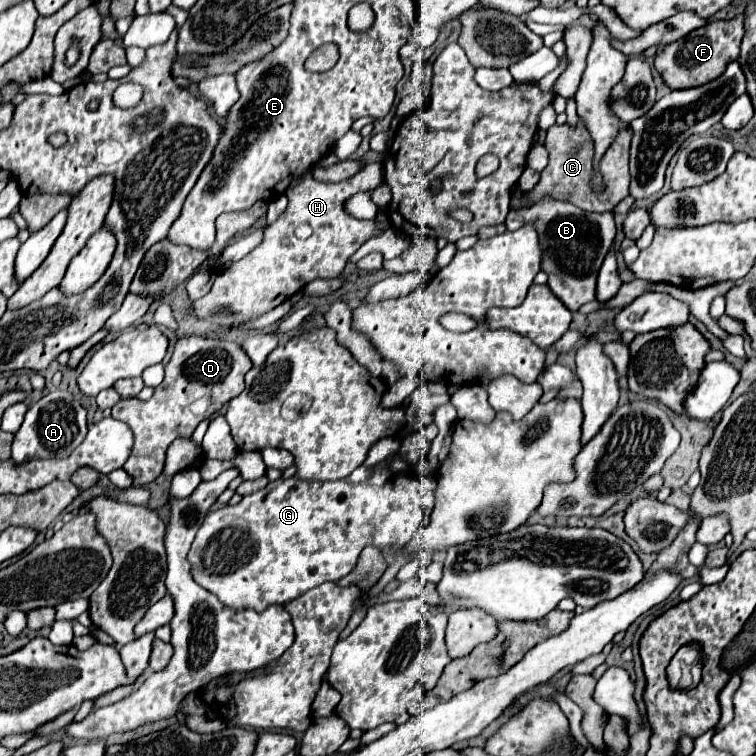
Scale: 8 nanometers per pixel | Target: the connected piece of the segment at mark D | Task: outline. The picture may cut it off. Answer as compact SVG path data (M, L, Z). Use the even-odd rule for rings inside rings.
M185 336L185 338L177 340L173 356L165 364L165 380L155 388L155 394L149 400L137 400L137 398L123 400L121 398L115 404L115 408L111 410L111 416L121 420L121 422L127 422L129 428L133 430L133 436L135 436L133 452L131 452L129 460L123 466L127 470L127 474L133 478L135 486L149 484L161 474L163 462L165 462L165 450L177 436L191 436L195 426L203 418L209 418L225 402L229 402L231 398L239 396L243 392L243 388L245 388L243 376L245 376L245 372L249 368L251 368L251 360L249 360L249 356L243 352L243 348L239 344L227 342L227 340L209 340L209 338L199 338L199 336ZM197 400L205 402L207 408L203 408L201 402L197 402Z

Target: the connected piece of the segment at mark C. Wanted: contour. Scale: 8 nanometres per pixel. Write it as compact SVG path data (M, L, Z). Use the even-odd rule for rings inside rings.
M579 118L575 126L569 126L567 122L553 124L547 130L547 140L545 140L545 148L549 152L549 164L541 172L541 178L535 184L535 188L523 194L523 200L529 204L535 204L535 202L551 196L553 200L569 200L571 204L575 204L587 212L611 212L623 198L629 196L629 166L627 166L629 140L631 140L631 130L625 122L621 122L617 138L613 140L613 144L607 148L607 152L599 160L599 164L597 164L599 168L595 168L593 140L591 140L591 134L587 132L587 126L583 124L583 120ZM597 170L601 170L601 182L603 182L603 188L599 188L599 190L593 188L593 176Z

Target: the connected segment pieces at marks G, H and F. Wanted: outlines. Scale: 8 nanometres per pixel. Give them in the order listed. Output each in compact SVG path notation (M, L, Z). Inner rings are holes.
M279 478L275 482L269 482L263 490L243 496L239 504L235 506L227 504L223 508L211 510L205 516L187 556L191 564L191 574L195 582L199 582L199 586L211 590L229 608L235 610L251 608L263 612L271 604L283 606L323 582L337 582L345 574L349 574L357 564L359 552L369 544L375 528L391 518L395 498L397 496L391 490L391 486L387 486L387 482L377 488L365 482L361 484L349 484L345 480L305 482L297 478L287 480Z
M365 164L355 176L337 184L319 182L309 172L293 180L285 192L289 198L285 214L275 224L267 226L265 238L255 250L217 274L209 294L193 302L195 316L227 326L231 322L253 318L279 306L289 296L305 288L311 280L341 276L349 258L375 234L375 228L379 228L379 222L375 220L357 220L347 216L343 204L351 194L365 188L375 188L381 182L381 164ZM303 228L307 230L305 234ZM221 306L231 308L239 316L235 320L213 320L211 314Z
M743 18L711 20L703 28L693 30L689 36L663 48L655 58L655 68L671 88L691 88L715 80L723 74L725 66L739 56L739 44L743 38Z

